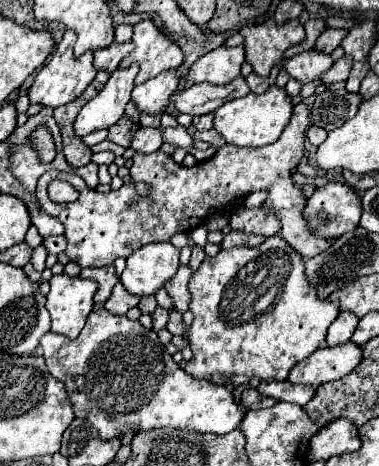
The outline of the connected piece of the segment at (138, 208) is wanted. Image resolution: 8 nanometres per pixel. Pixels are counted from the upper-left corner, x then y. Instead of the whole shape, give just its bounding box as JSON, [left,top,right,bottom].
[37,102,333,268]

